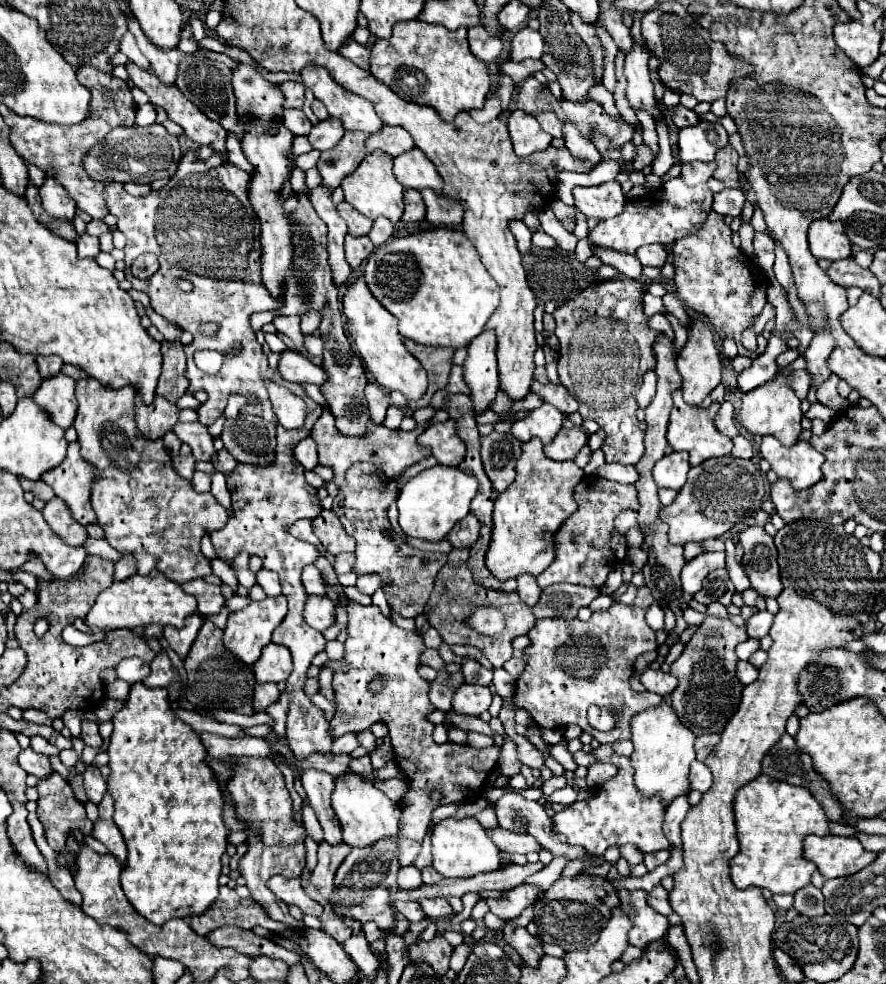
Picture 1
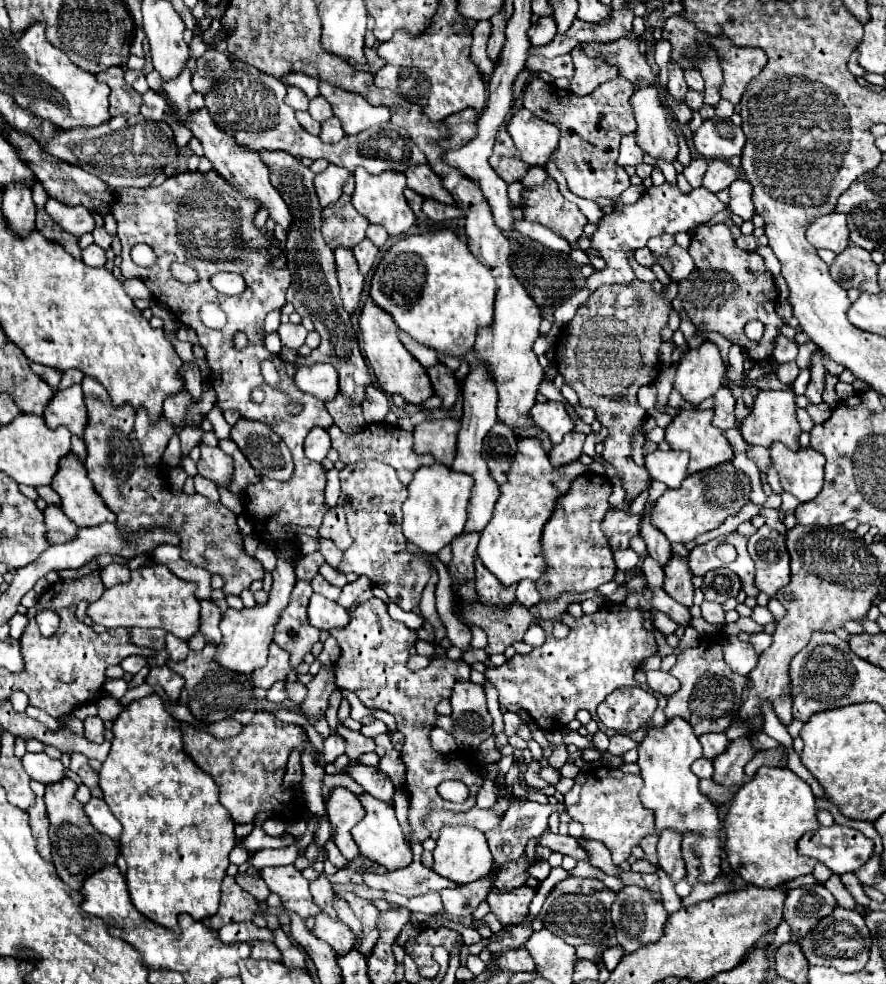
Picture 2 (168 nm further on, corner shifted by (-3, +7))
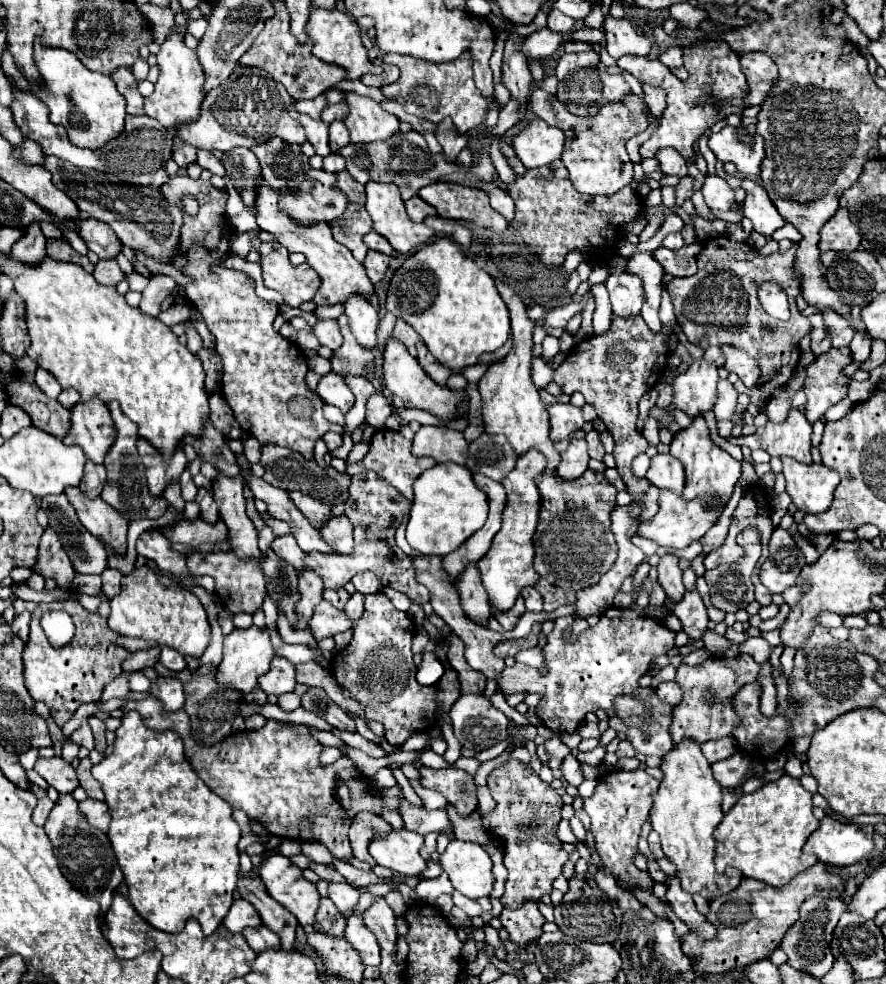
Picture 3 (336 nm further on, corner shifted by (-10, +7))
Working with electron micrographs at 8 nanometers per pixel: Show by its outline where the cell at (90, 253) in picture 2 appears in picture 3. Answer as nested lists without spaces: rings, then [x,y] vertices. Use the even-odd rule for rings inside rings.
[[[100,260],[96,264],[96,270],[94,270],[94,278],[104,284],[104,286],[116,286],[120,280],[124,280],[124,272],[120,270],[120,266],[116,262],[104,262]]]

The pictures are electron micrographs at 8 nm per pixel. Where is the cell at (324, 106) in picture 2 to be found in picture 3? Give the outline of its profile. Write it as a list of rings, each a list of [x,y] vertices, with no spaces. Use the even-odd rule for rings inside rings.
[[[330,104],[324,112],[322,112],[322,120],[326,124],[334,122],[334,120],[344,120],[348,116],[348,106],[346,104]]]

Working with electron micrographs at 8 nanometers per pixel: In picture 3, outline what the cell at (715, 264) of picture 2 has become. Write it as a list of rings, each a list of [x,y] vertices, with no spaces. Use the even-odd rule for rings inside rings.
[[[726,235],[708,238],[704,241],[704,252],[698,256],[698,272],[690,278],[673,278],[666,284],[670,300],[674,304],[676,318],[690,344],[708,346],[734,346],[744,350],[748,356],[760,362],[762,374],[758,378],[758,388],[746,388],[740,380],[736,390],[750,396],[758,412],[764,412],[768,400],[774,392],[788,384],[792,372],[798,364],[800,350],[798,342],[812,330],[812,324],[796,308],[796,296],[800,294],[800,276],[794,270],[796,244],[784,254],[762,256],[756,248],[748,244],[738,244],[728,240]],[[760,282],[778,282],[784,286],[790,301],[791,317],[787,322],[770,318],[758,302]],[[710,326],[722,328],[722,332],[710,332]]]

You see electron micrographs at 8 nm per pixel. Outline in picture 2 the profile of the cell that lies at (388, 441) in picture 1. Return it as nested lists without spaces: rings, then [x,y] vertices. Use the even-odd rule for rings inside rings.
[[[367,424],[365,428],[361,428],[359,432],[353,432],[353,434],[345,434],[341,432],[341,428],[337,426],[331,426],[329,430],[329,436],[331,436],[331,444],[333,448],[339,452],[339,458],[345,462],[345,464],[351,464],[351,462],[359,462],[359,460],[365,460],[365,458],[373,458],[373,460],[379,460],[379,462],[385,462],[389,466],[393,466],[397,470],[397,476],[399,480],[407,486],[413,478],[413,472],[419,468],[419,466],[429,466],[435,462],[435,458],[431,454],[417,454],[413,450],[413,434],[407,432],[407,430],[401,430],[399,426],[389,426],[389,424]]]

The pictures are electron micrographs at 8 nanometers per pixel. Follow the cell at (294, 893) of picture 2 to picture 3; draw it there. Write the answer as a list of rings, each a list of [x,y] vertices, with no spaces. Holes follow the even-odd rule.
[[[280,854],[270,856],[260,866],[260,878],[268,894],[286,910],[290,910],[302,926],[314,922],[320,894],[316,884],[308,882],[302,876],[302,870],[292,864],[290,858]]]

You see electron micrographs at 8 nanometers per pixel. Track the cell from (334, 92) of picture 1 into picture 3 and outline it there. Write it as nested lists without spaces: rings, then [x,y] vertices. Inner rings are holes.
[[[346,92],[346,104],[350,106],[350,114],[344,124],[350,132],[352,144],[386,142],[392,134],[400,130],[398,118],[370,98]]]

